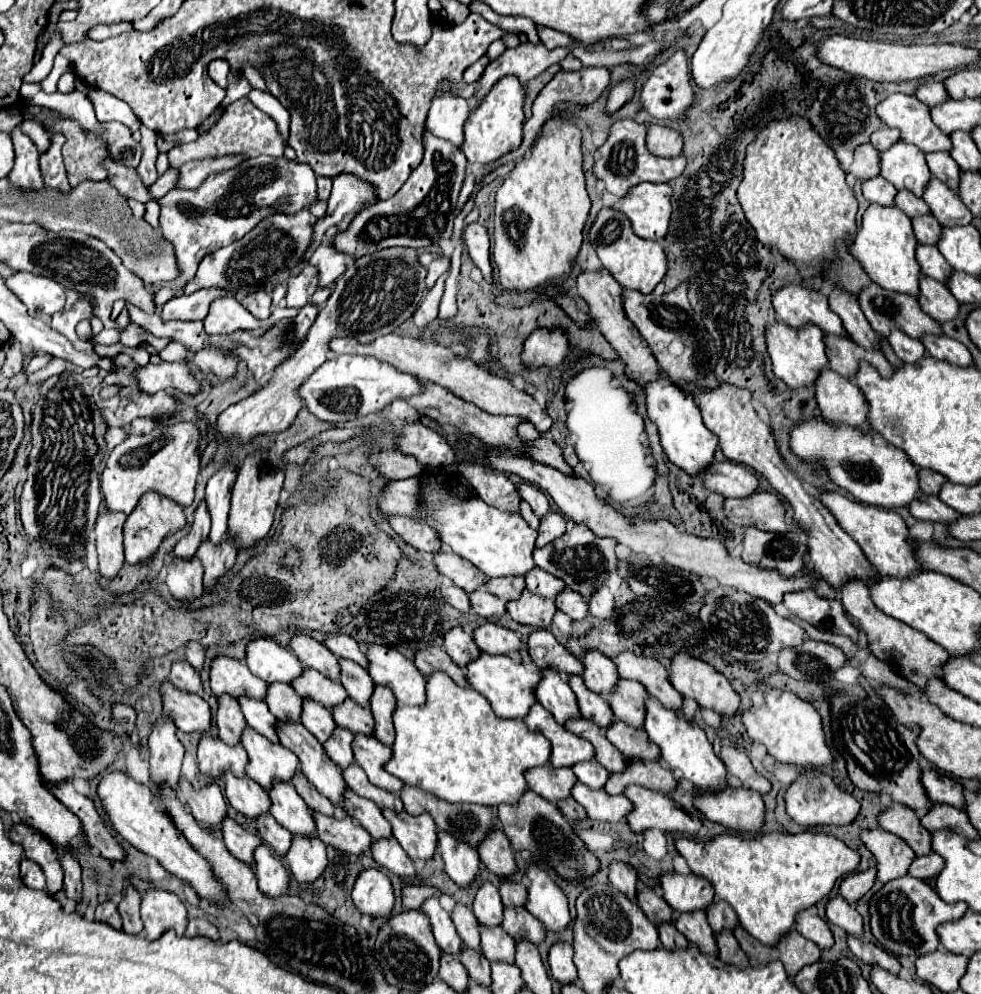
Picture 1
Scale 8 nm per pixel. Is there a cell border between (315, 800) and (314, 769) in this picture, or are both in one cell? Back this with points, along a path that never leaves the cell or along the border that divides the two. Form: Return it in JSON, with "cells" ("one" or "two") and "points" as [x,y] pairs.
{"cells":"two","points":[[300,770],[312,783],[312,786],[320,794],[329,798],[335,807]]}

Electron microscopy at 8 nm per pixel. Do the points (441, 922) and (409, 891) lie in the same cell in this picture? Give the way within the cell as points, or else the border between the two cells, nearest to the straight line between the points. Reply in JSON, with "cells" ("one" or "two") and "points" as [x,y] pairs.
{"cells":"two","points":[[422,911],[422,906],[425,905],[425,903],[430,898],[438,899]]}

